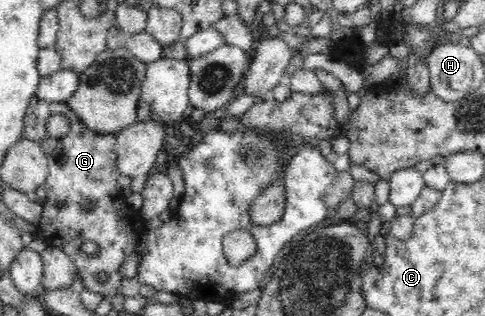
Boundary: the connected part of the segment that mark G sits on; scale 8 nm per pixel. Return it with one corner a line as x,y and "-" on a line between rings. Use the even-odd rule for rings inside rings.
36,94
29,99
29,107
25,113
25,129
23,129
23,137
38,143
43,151
47,164
49,164
49,178
45,183
44,189
47,192
47,201
43,203
43,213
41,215
41,223
38,229
43,235
43,241
46,245
60,248
76,266
77,276
81,277
83,287
89,291
94,291
105,296
114,296
119,292
121,287
121,273
119,269
127,256
134,253
135,247
140,243
141,238
145,234
145,222
140,220
136,213
127,203
127,198
123,195
123,189
119,187
117,180
120,172
117,168
117,152
114,150
116,146
116,136
114,134
99,135
94,131
86,129
81,119
77,117
69,109
66,102
49,102
39,99
-
51,115
64,115
70,121
70,130
61,141
51,138
47,134
47,119
-
96,202
95,210
83,210
85,203
-
86,242
97,242
101,251
98,257
89,258
85,253
81,252
81,246
-
98,273
107,273
108,280
101,282
95,276

